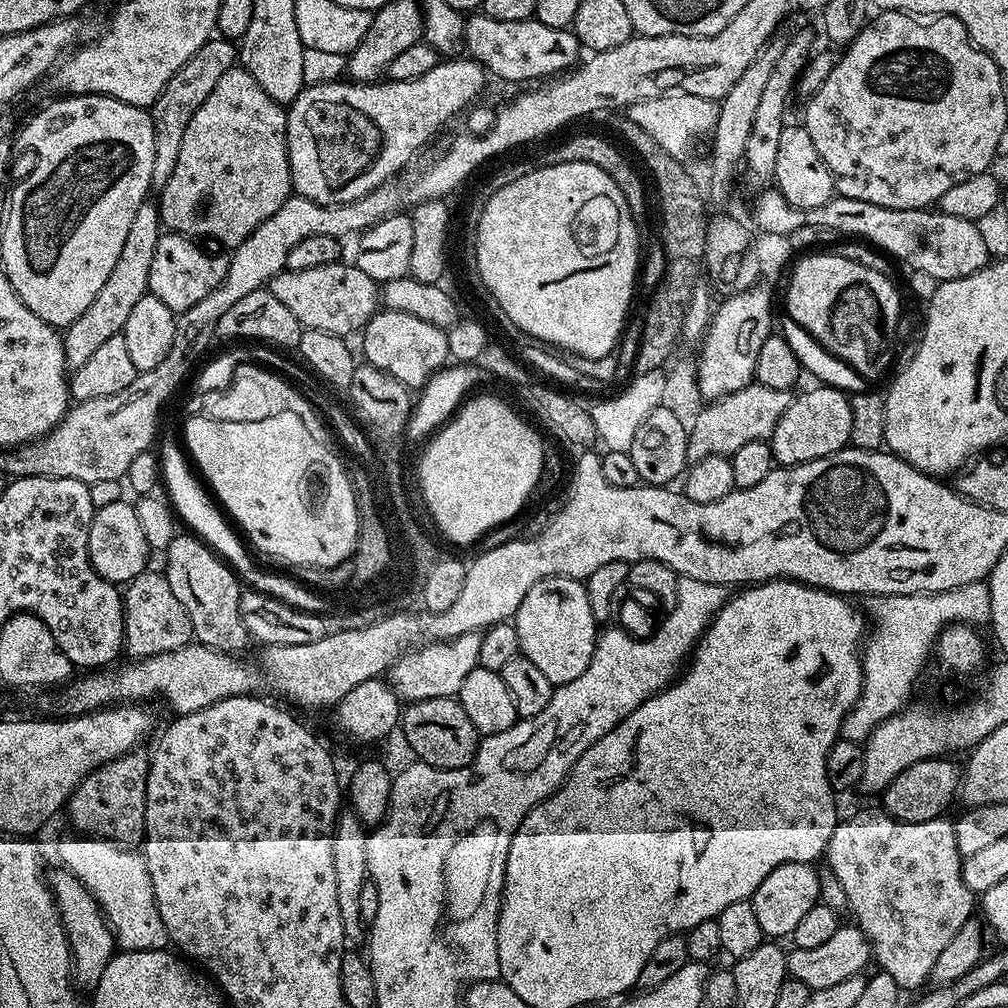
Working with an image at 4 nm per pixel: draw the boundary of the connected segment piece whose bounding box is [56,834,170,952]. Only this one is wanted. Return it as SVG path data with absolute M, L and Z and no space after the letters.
M72 834L57 846L63 871L74 874L90 890L100 903L115 943L125 952L158 952L169 947L168 931L162 926L162 914L154 902L154 886L150 886L150 874L139 851L116 844L113 840L101 840L95 836Z

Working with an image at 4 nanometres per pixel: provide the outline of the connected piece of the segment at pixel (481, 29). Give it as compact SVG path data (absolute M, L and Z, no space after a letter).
M483 14L467 17L464 48L467 55L478 61L495 79L497 76L500 80L536 80L532 82L540 82L543 76L555 77L571 69L581 59L582 53L580 40L568 28L542 26L542 22L535 18L522 22L498 22L498 18Z

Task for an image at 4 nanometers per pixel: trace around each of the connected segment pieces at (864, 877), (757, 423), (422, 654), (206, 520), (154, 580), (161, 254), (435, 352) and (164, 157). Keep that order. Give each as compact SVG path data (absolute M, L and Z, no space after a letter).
M883 810L877 812L860 812L857 816L852 816L849 820L841 819L837 823L834 834L830 834L830 842L826 853L826 861L828 860L828 868L832 871L834 879L840 883L840 888L844 891L844 896L848 899L848 904L852 907L852 912L856 915L854 920L855 927L864 931L864 936L868 943L872 945L872 954L879 971L890 974L890 978L894 978L894 982L898 982L898 986L902 990L908 988L923 989L929 983L932 971L934 970L934 962L938 962L938 954L942 954L944 947L952 941L954 934L958 934L958 930L962 930L962 926L968 920L973 919L972 899L974 893L963 882L963 866L962 857L958 850L958 838L956 837L956 825L951 819L939 816L930 822L902 822L895 820Z
M753 382L742 390L734 390L734 394L726 394L705 403L705 408L697 414L696 421L688 428L689 461L695 462L711 456L730 458L739 448L746 446L746 442L771 441L774 426L778 426L778 418L786 414L792 399L789 393Z
M471 632L453 640L438 640L435 644L419 645L399 656L390 669L390 683L396 695L404 702L439 696L455 697L462 682L466 682L466 674L470 674L470 670L478 666L480 638L480 632Z
M172 436L166 437L164 441L162 440L163 439L159 441L159 444L161 443L160 448L158 444L158 456L162 461L162 480L166 488L168 484L169 494L167 493L167 495L170 497L171 507L178 513L179 519L183 521L183 523L185 520L185 522L192 527L189 529L191 529L195 535L199 536L213 552L223 557L245 581L247 581L246 579L254 579L256 576L256 564L248 557L249 549L247 547L244 549L243 546L240 545L241 537L234 531L233 525L226 519L225 513L214 503L213 497L206 491L205 485L194 475L193 469L190 467L189 461L186 459L185 453L182 451L178 440L178 445L176 445L176 440Z
M146 570L128 581L123 589L124 598L124 646L123 651L129 652L129 657L137 660L145 660L154 654L166 654L170 650L178 650L182 646L193 643L192 627L190 626L190 614L178 602L174 590L170 590L170 582L164 577L163 571Z
M165 231L158 246L154 246L154 262L150 262L148 290L158 302L166 302L170 310L177 314L190 310L190 306L202 302L226 278L229 257L211 256L199 248L191 236L181 236L178 232Z
M393 308L378 310L368 325L362 329L363 336L363 359L378 370L398 378L398 382L402 382L409 390L423 388L426 381L450 360L447 331L434 326L434 322L414 318L414 314L402 310Z
M213 38L207 40L166 82L162 94L152 103L152 125L154 126L154 174L152 187L159 190L166 186L170 174L174 174L174 165L178 162L178 153L182 150L182 137L186 134L186 126L190 126L190 118L194 118L194 110L210 98L210 90L218 86L222 74L234 67L238 60L238 48L231 40Z

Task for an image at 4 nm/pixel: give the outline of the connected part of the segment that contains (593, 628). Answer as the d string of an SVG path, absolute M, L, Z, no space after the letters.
M547 576L544 580L539 580L522 598L518 606L514 623L518 630L518 642L521 653L550 678L554 686L574 682L582 674L586 674L586 666L590 666L590 658L596 649L598 639L598 622L590 610L590 598L587 587L581 581L569 576Z

